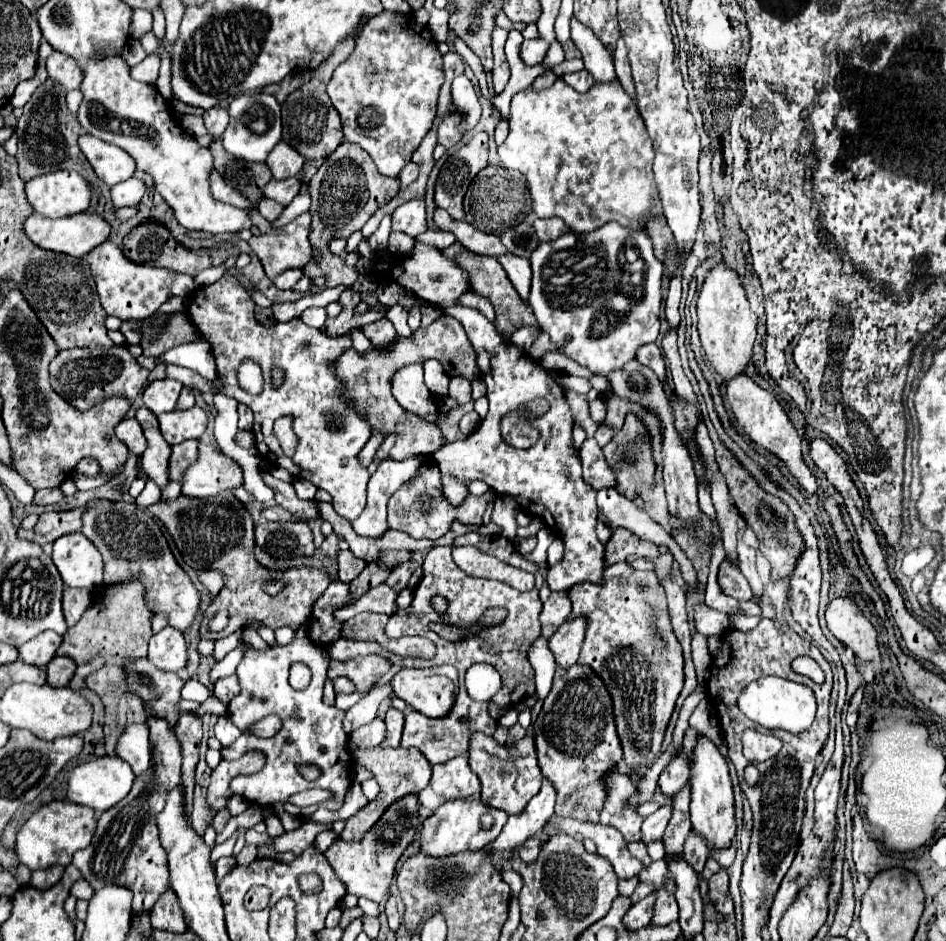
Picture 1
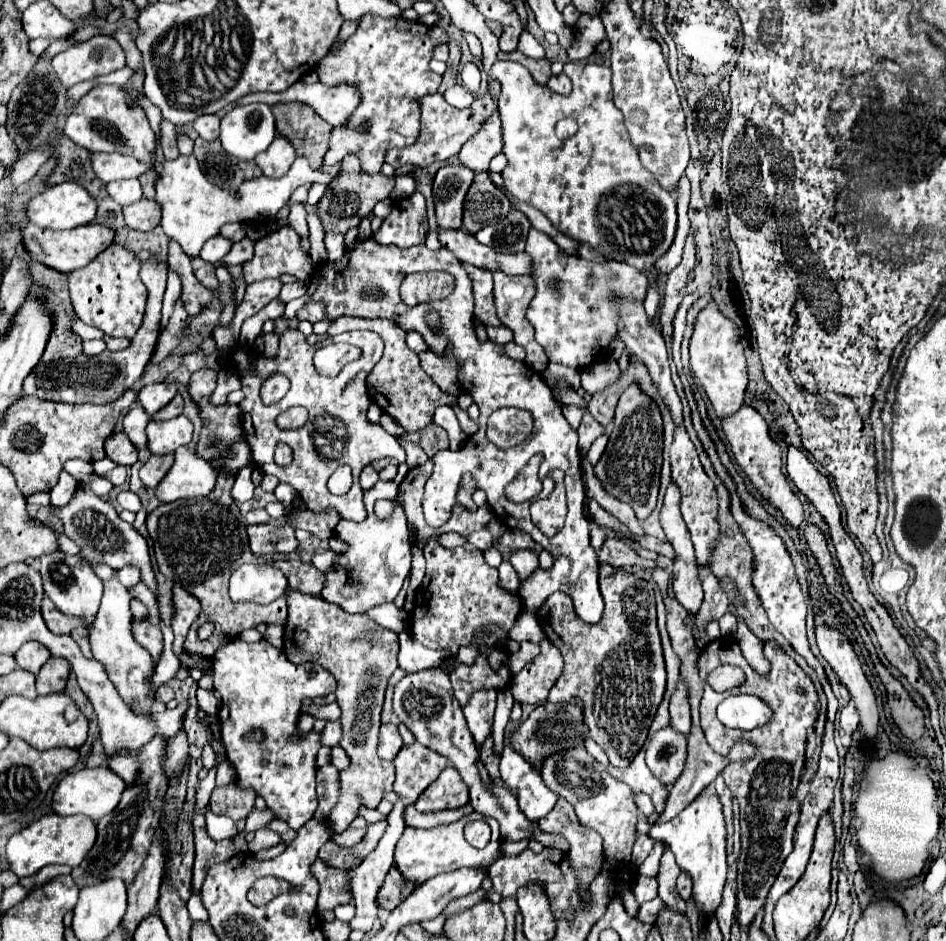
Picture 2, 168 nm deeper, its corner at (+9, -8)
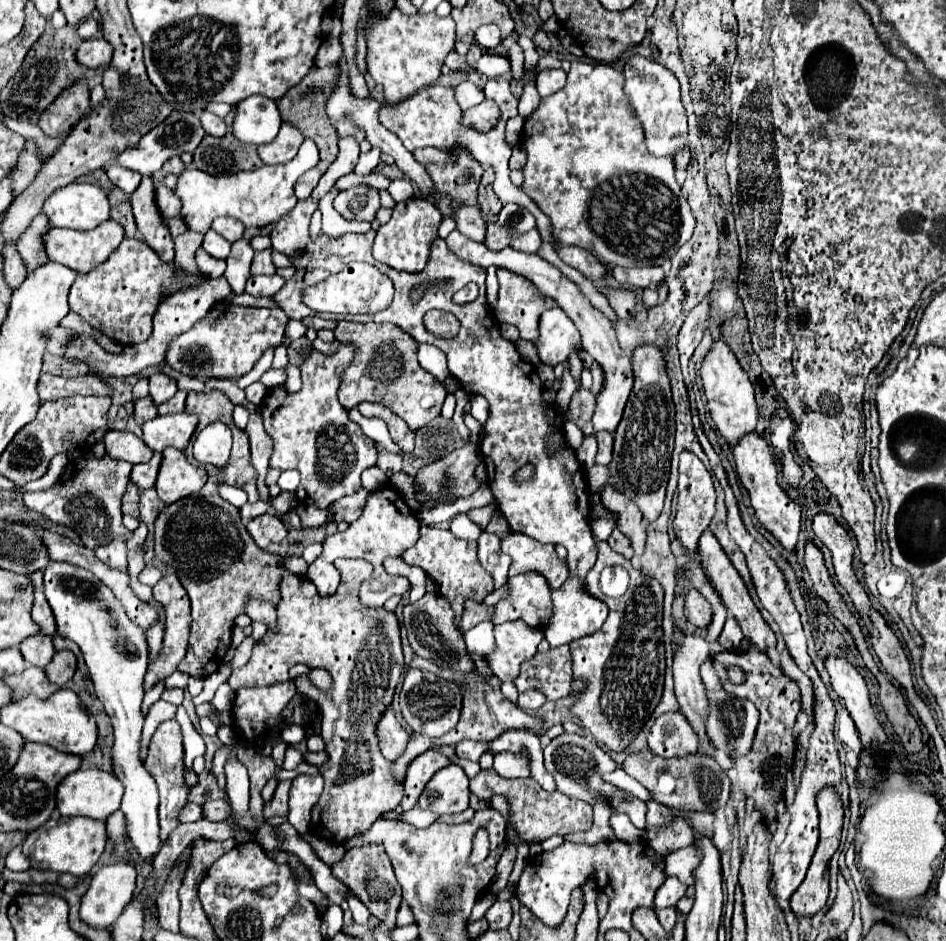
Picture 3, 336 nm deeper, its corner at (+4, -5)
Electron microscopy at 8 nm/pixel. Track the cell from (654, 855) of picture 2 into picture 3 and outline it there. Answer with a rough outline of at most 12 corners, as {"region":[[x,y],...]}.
{"region":[[654,800],[647,803],[646,828],[667,827],[672,813]]}

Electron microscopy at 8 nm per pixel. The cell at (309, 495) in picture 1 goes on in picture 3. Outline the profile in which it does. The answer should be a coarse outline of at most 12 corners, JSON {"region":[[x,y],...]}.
{"region":[[286,470],[278,478],[282,492],[296,492],[298,470]]}

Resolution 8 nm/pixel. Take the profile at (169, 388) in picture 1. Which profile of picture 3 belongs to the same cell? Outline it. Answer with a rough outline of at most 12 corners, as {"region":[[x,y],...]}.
{"region":[[150,374],[150,396],[154,404],[170,400],[178,388],[176,380]]}

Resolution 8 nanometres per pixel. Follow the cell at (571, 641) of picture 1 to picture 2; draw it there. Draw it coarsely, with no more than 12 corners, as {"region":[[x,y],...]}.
{"region":[[541,643],[539,657],[513,677],[521,705],[543,705],[561,671],[561,653]]}

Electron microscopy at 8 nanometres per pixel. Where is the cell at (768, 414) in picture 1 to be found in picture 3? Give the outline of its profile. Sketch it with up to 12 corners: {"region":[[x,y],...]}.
{"region":[[760,432],[738,440],[734,462],[760,524],[794,548],[802,506],[778,484]]}

